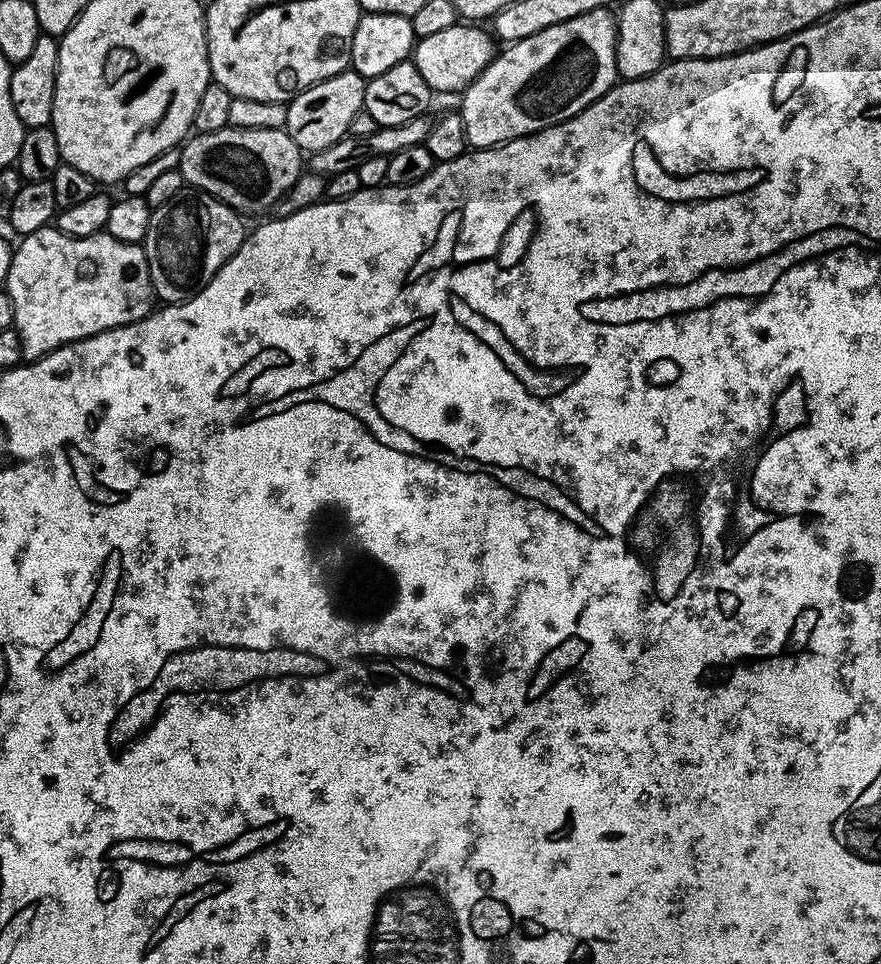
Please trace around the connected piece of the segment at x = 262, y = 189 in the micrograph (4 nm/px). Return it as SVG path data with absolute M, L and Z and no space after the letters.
M229 126L213 132L196 132L191 138L185 139L180 148L178 171L184 175L185 185L202 192L209 192L211 196L235 208L241 214L267 213L300 177L302 171L300 156L302 157L302 149L292 141L290 134L284 128L246 130Z

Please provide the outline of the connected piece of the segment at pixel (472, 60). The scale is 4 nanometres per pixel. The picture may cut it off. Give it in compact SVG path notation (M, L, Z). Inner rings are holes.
M458 22L450 26L450 30L441 30L427 38L417 39L410 59L433 93L463 93L464 89L474 82L474 78L478 78L478 74L486 70L486 66L498 51L498 44L491 31L483 32L480 28L483 27L472 22Z

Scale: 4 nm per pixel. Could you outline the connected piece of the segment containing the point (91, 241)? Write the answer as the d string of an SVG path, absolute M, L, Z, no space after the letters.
M55 226L25 236L19 243L12 253L6 291L10 302L14 302L14 327L18 338L22 338L25 361L40 360L64 344L145 320L153 311L152 279L140 244L118 242L118 238L107 234L74 238L62 234Z

